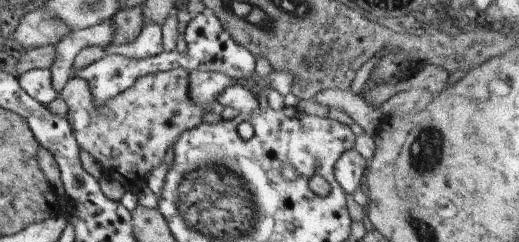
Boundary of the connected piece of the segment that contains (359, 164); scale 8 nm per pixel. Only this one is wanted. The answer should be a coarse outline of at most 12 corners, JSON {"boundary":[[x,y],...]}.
{"boundary":[[355,149],[344,152],[334,176],[344,193],[364,182],[368,162]]}

